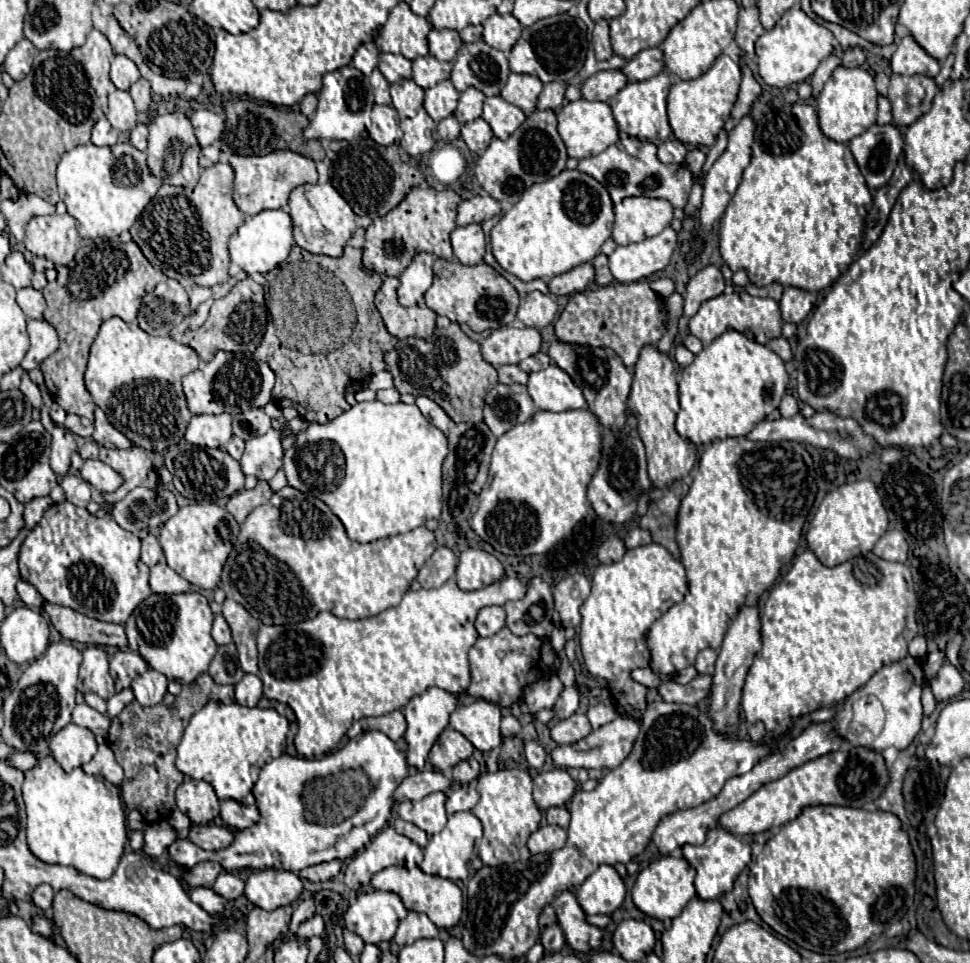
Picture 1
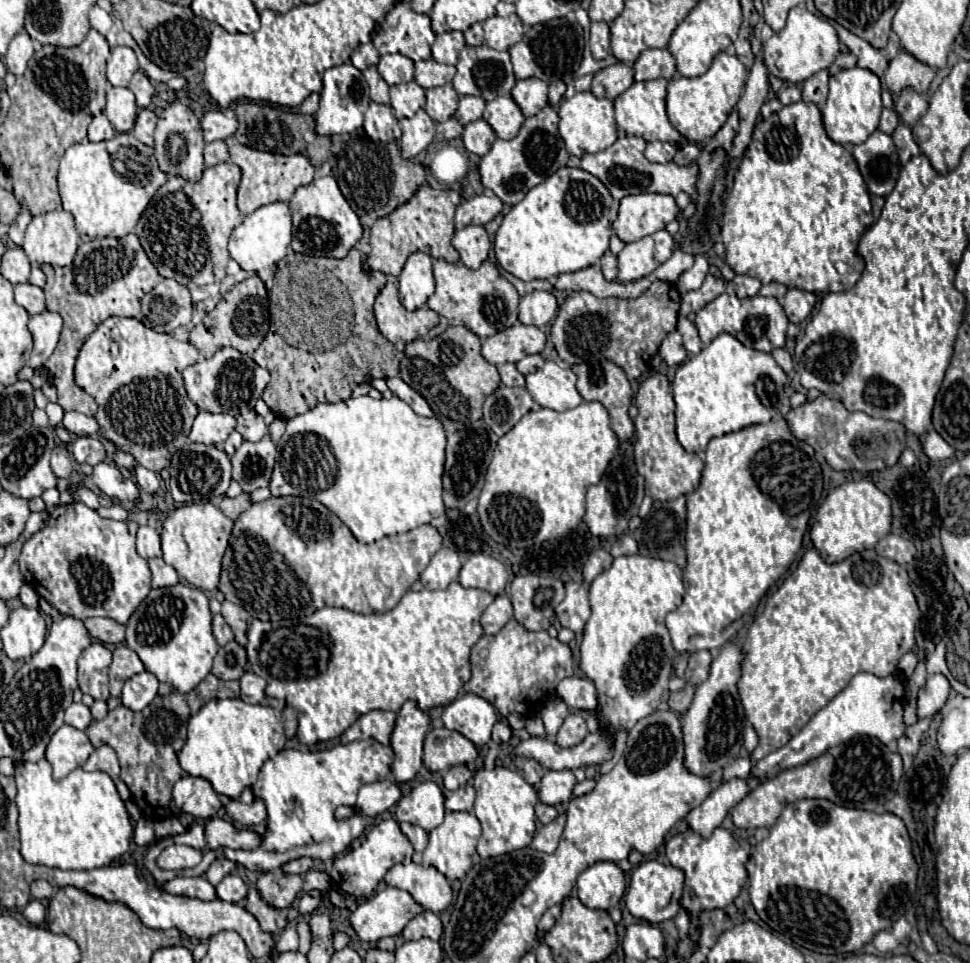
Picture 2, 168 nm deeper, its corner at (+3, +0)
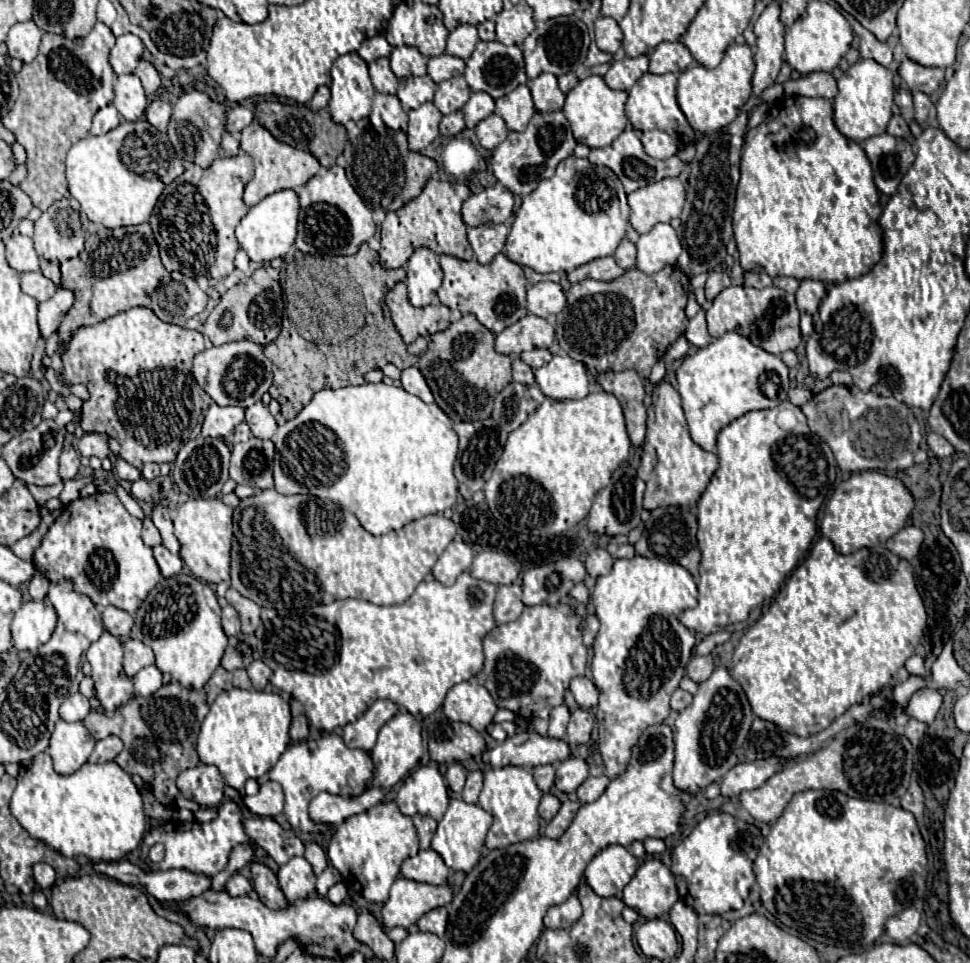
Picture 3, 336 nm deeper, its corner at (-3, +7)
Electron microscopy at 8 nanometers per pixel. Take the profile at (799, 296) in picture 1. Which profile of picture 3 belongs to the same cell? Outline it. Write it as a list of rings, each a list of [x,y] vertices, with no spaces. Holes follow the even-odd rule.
[[[803,279],[795,297],[797,297],[797,307],[801,313],[815,315],[821,300],[826,296],[826,288],[823,282],[813,281],[813,279]]]

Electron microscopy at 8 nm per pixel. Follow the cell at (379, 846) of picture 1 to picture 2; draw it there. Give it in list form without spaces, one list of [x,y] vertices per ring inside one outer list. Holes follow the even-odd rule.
[[[381,820],[375,824],[357,844],[353,844],[343,856],[335,858],[331,880],[335,886],[339,886],[343,892],[355,896],[355,898],[369,898],[379,882],[383,880],[385,872],[395,864],[411,864],[414,848],[405,838],[405,834],[399,830],[399,824],[395,820]]]

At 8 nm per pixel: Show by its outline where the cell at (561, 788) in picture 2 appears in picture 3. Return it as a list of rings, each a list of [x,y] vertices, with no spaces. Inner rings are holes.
[[[571,755],[569,759],[565,759],[565,761],[559,763],[555,787],[559,791],[563,791],[563,793],[571,793],[587,777],[589,777],[589,765],[587,765],[587,761],[583,757],[579,757],[579,755]]]

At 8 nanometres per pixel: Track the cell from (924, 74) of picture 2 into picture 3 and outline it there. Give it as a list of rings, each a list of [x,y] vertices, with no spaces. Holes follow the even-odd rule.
[[[903,59],[899,67],[899,77],[905,81],[909,91],[923,91],[925,95],[931,95],[943,81],[943,69],[923,67],[911,59]]]

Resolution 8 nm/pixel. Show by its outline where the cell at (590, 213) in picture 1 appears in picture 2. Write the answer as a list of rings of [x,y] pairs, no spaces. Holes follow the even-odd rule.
[[[559,168],[503,216],[493,242],[497,264],[519,280],[537,280],[599,262],[613,234],[611,206],[613,198],[599,178],[581,168]]]

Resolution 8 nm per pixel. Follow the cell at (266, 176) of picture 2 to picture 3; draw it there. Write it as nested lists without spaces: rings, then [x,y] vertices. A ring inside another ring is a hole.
[[[255,121],[241,131],[241,149],[255,163],[255,175],[247,183],[245,197],[243,197],[243,201],[245,201],[247,207],[257,205],[261,199],[265,199],[267,195],[271,195],[275,191],[281,191],[281,189],[297,189],[297,187],[305,185],[319,171],[319,167],[321,167],[319,161],[311,153],[301,151],[301,149],[295,149],[295,147],[289,147],[287,143],[277,141],[263,125],[259,125]]]

